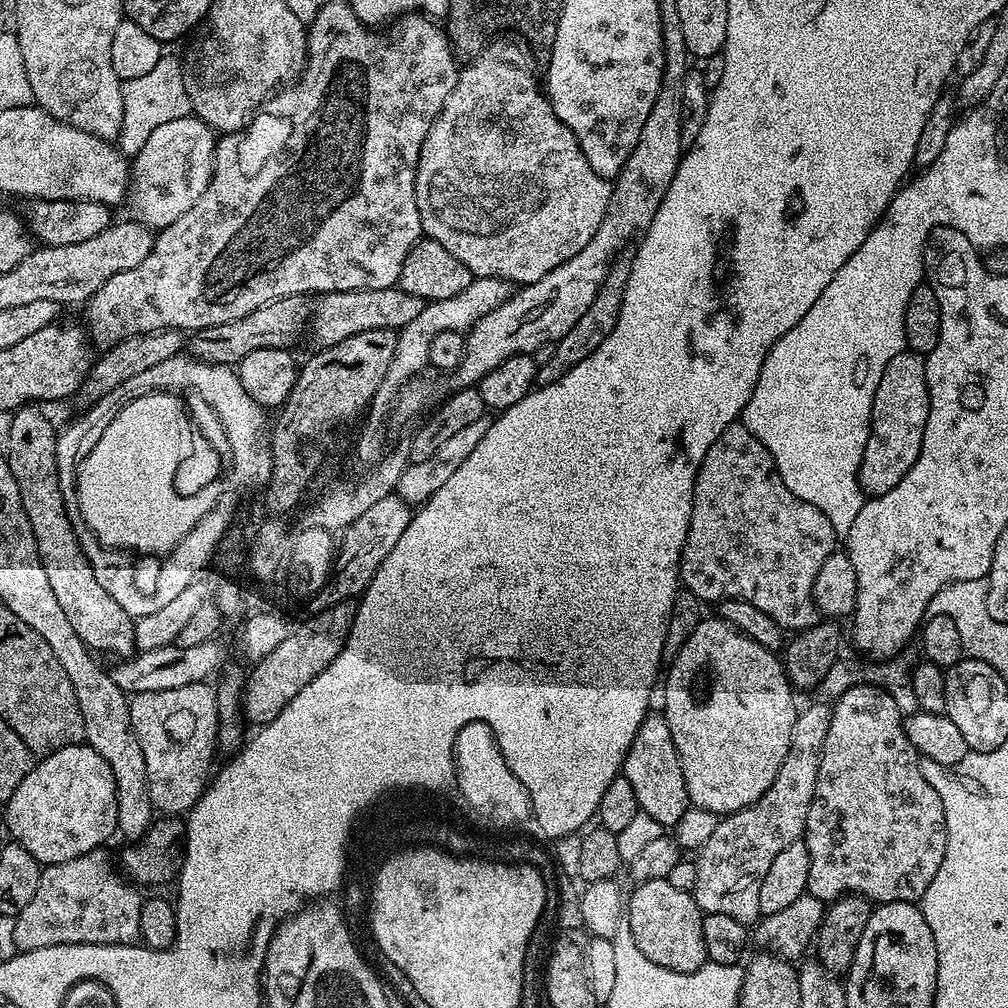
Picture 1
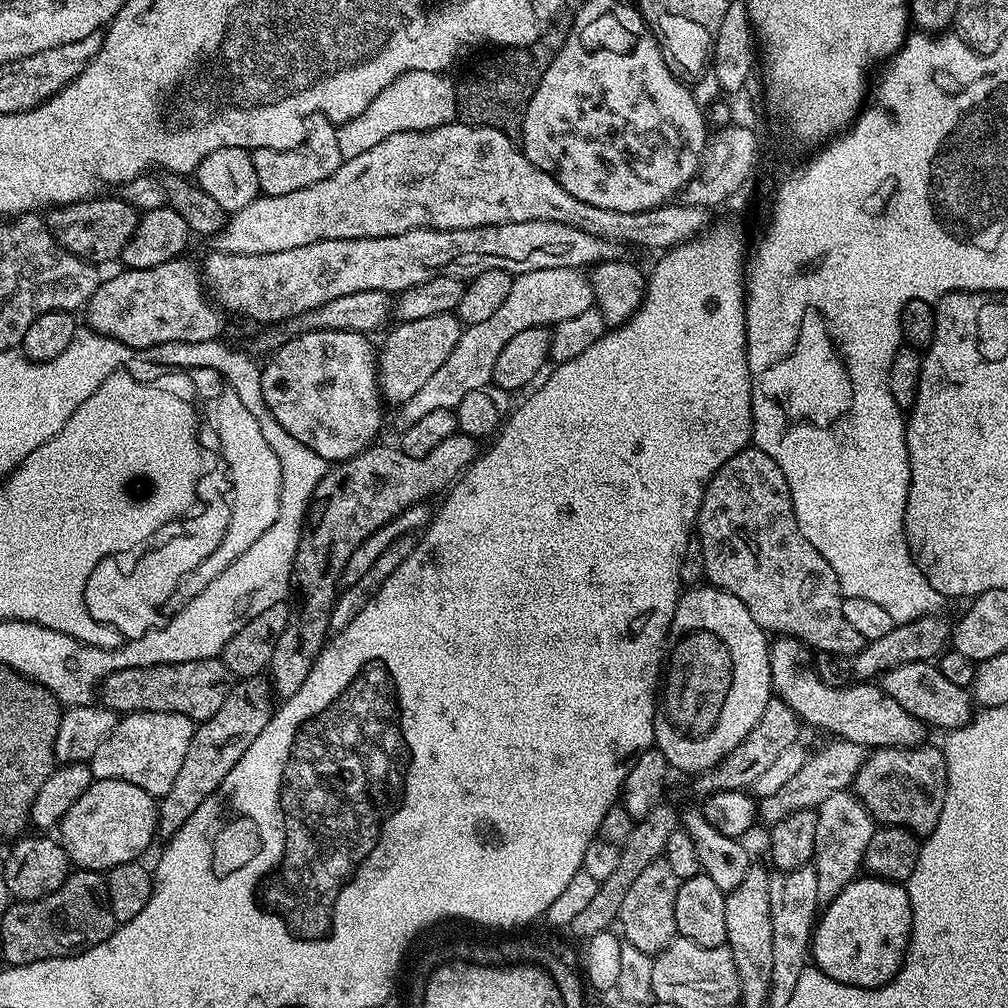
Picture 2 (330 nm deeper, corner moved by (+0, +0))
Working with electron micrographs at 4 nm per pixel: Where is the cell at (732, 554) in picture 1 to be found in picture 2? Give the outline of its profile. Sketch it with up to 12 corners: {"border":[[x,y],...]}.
{"border":[[749,446],[695,531],[707,583],[765,633],[856,657],[830,562],[790,486]]}

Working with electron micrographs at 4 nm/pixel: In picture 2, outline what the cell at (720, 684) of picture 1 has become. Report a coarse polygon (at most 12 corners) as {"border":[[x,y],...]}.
{"border":[[721,588],[668,627],[655,747],[704,773],[773,696],[770,640]]}

